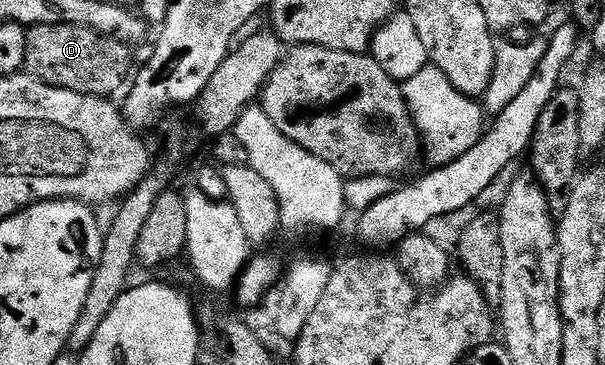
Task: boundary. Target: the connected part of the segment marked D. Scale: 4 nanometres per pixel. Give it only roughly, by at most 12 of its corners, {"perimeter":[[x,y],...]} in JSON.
{"perimeter":[[74,24],[29,26],[24,70],[111,99],[125,43]]}

